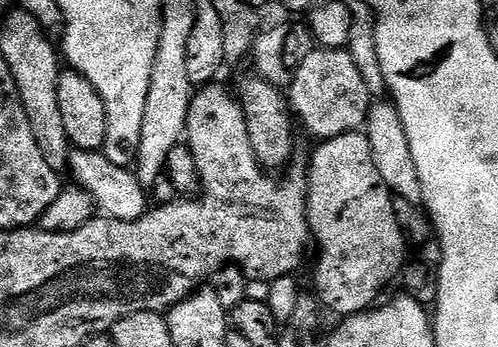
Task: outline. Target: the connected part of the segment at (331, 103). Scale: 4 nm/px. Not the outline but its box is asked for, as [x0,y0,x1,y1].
[286,49,370,140]

